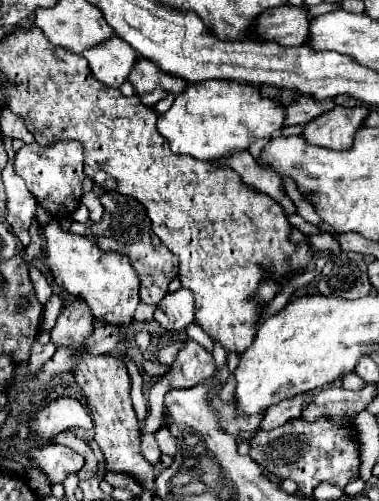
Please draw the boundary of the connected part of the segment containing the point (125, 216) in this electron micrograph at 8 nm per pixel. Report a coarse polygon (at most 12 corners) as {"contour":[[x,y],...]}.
{"contour":[[106,193],[92,225],[102,251],[126,255],[142,303],[158,305],[178,257],[138,201]]}

